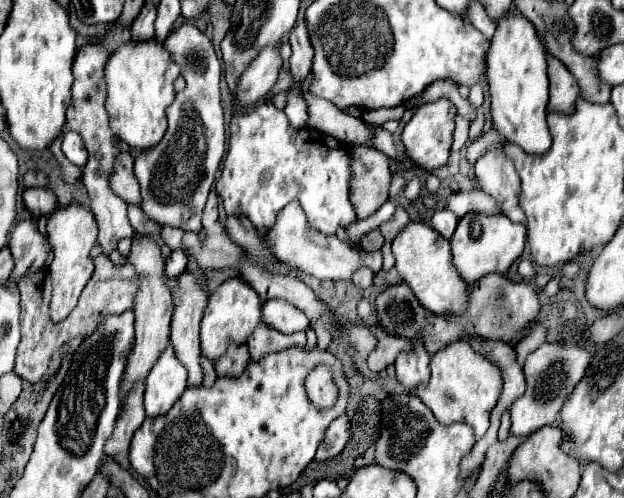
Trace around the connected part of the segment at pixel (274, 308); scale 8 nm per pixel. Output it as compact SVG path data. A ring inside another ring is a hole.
M270 299L262 305L262 323L282 333L294 333L310 325L308 317L284 299Z

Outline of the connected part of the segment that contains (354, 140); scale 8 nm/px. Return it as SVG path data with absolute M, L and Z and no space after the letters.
M310 95L310 129L322 131L342 145L370 145L372 131L362 119L356 119L334 103Z

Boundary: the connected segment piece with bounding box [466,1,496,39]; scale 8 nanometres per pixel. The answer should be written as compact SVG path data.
M472 1L468 13L466 13L466 21L470 21L472 25L476 25L476 29L480 29L488 39L494 35L496 31L496 21L488 17L484 5L480 1Z

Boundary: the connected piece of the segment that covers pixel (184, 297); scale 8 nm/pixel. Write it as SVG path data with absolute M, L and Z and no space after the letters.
M188 271L182 273L178 277L180 287L174 293L174 317L172 317L172 347L176 357L180 359L180 363L188 369L188 385L190 387L198 387L202 385L202 367L200 367L200 321L202 321L202 313L206 309L206 291L204 287L194 279L194 275L190 275Z

